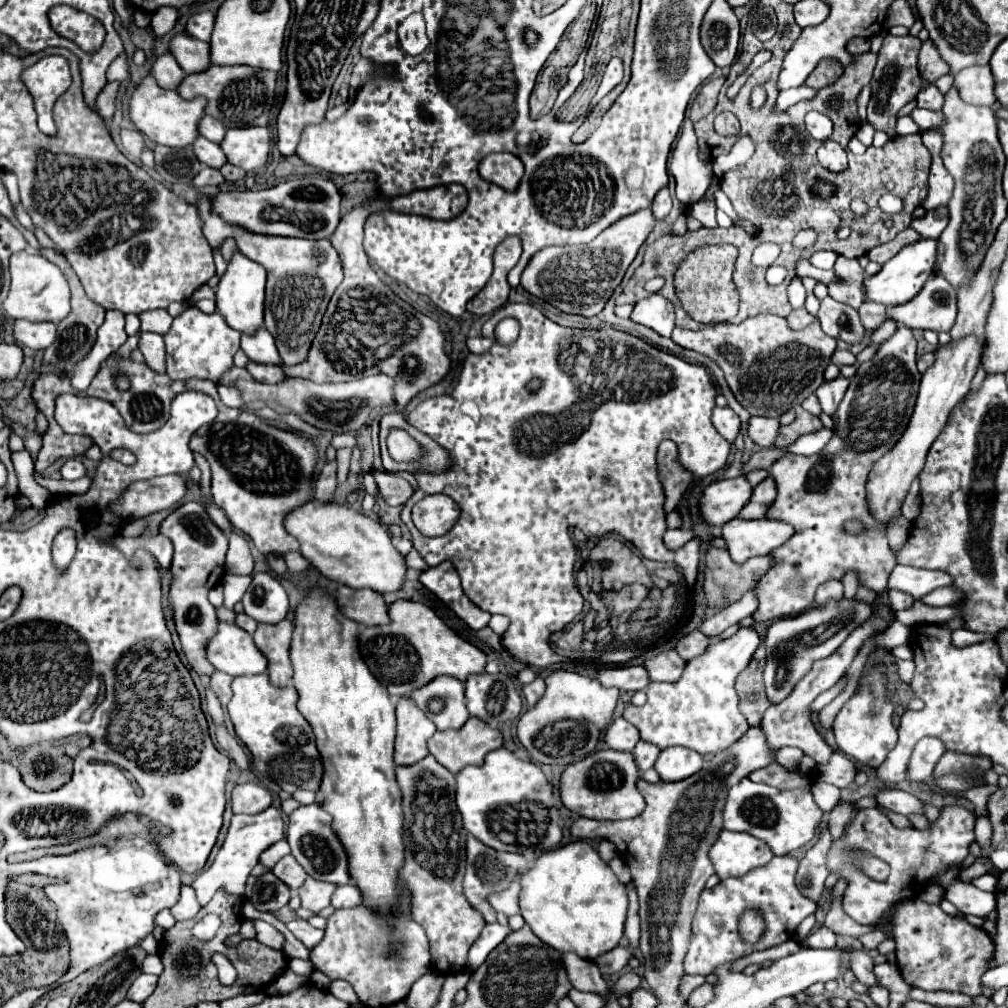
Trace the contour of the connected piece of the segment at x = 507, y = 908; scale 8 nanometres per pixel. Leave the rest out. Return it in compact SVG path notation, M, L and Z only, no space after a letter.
M510 885L502 893L492 893L488 897L488 901L496 909L496 913L504 913L506 917L512 917L512 915L518 913L518 893L520 893L520 887Z

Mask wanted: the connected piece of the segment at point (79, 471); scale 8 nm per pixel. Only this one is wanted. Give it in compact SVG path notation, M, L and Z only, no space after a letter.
M68 459L62 469L60 469L62 477L68 479L68 481L74 481L74 479L80 479L82 475L86 475L86 469L82 467L82 463L78 459Z

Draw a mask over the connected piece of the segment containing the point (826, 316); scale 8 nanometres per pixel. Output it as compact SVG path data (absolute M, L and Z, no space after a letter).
M832 297L822 299L818 321L826 335L844 341L846 345L860 345L868 335L858 317L858 311L850 305L834 301Z

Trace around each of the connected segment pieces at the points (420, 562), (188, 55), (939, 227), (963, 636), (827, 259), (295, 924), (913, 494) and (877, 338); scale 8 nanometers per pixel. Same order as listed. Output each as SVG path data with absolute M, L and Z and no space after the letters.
M412 549L408 555L406 555L406 563L412 567L412 569L418 569L418 571L426 571L428 565L426 561L420 557L420 553L416 549Z
M186 31L176 33L170 41L170 53L186 75L204 71L210 65L210 45L190 37Z
M938 207L934 211L930 211L926 217L914 219L910 223L910 227L914 231L920 233L920 237L924 239L938 239L940 233L946 229L948 225L948 209L946 207Z
M957 629L952 633L952 643L956 647L965 647L984 640L995 640L995 635L988 633L977 633L966 629Z
M816 251L816 253L810 257L810 263L812 263L814 267L830 267L830 269L832 269L836 257L838 257L838 255L832 253L832 251Z
M302 919L290 921L288 927L290 927L290 931L294 933L294 937L296 937L298 941L302 941L308 949L312 949L312 947L324 937L324 931L322 931L322 929L316 929L316 927L312 927L308 921L302 921Z
M918 479L912 483L910 487L910 493L906 497L906 503L902 505L902 515L908 519L908 521L914 521L920 513L920 483Z
M886 320L883 325L871 335L872 343L881 343L889 339L897 330L897 324L893 320Z

